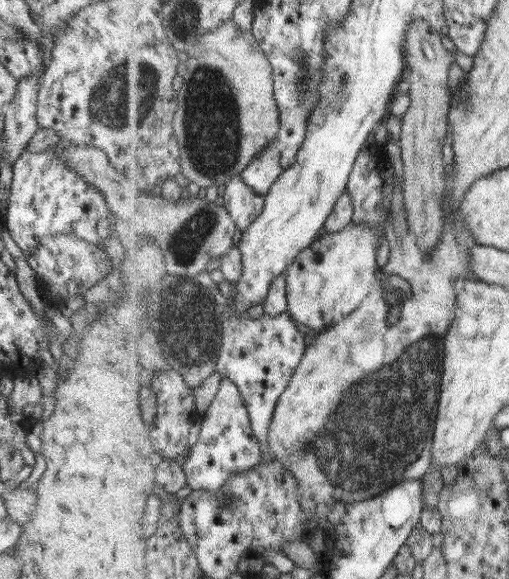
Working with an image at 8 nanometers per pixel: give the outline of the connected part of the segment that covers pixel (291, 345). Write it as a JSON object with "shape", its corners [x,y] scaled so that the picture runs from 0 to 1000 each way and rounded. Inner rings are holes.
{"shape":[[[444,527],[442,542],[440,596],[424,642],[434,646],[438,656],[454,651],[475,672],[495,717],[499,744],[521,769],[519,800],[530,800],[544,791],[530,763],[530,741],[558,679],[570,670],[583,637],[607,608],[605,585],[572,537],[546,546],[519,541],[511,549],[499,551],[487,537],[472,541]]]}

